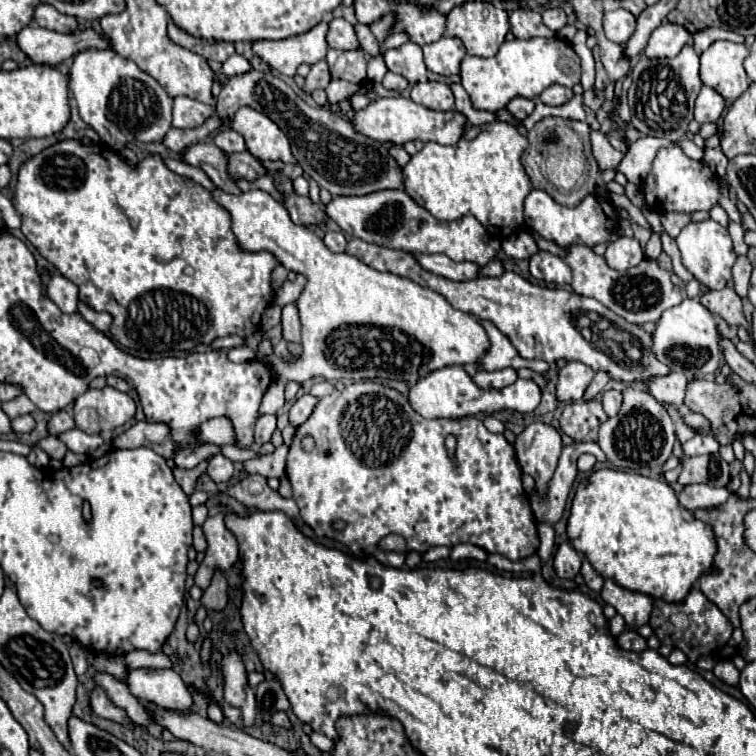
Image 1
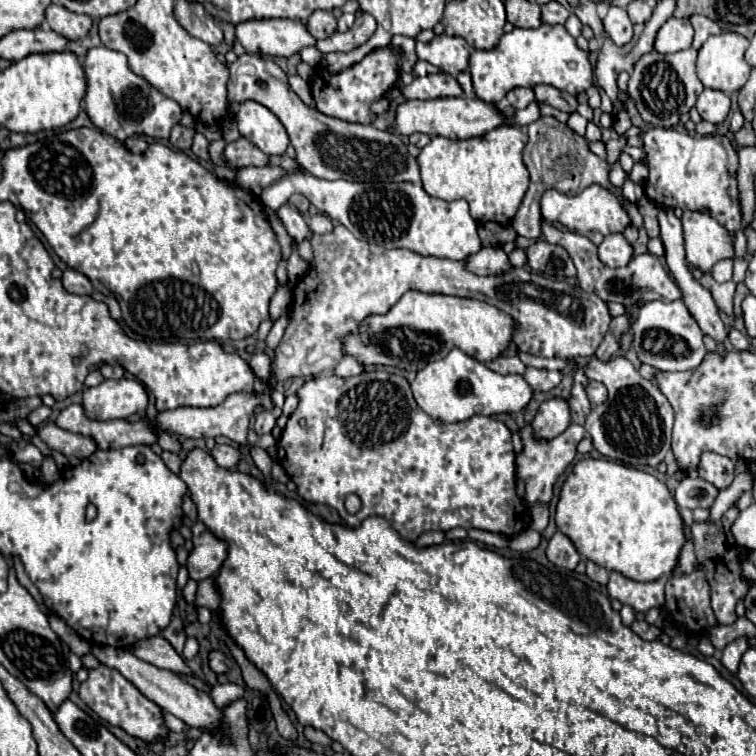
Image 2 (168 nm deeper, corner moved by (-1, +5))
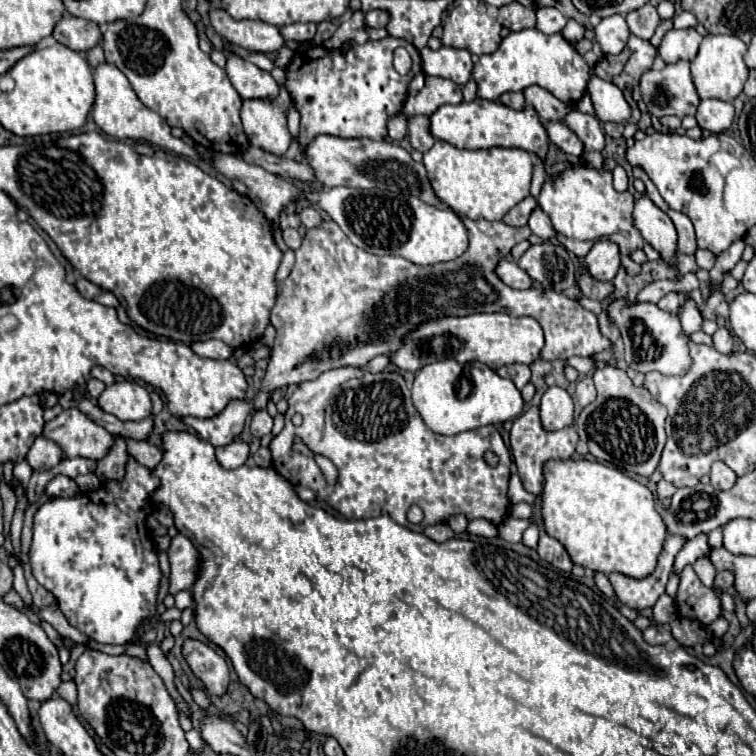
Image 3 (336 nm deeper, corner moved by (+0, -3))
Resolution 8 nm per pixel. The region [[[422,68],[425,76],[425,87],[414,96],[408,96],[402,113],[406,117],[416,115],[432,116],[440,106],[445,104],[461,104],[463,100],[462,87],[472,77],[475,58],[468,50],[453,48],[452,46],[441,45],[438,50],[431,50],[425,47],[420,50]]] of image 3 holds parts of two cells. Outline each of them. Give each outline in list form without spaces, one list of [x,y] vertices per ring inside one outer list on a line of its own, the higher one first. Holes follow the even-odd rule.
[[[441,45],[438,50],[422,48],[420,55],[423,71],[428,76],[445,78],[462,87],[472,77],[475,58],[468,50]]]
[[[425,76],[425,87],[414,96],[408,96],[402,113],[406,117],[416,115],[432,116],[440,106],[445,104],[461,104],[463,100],[462,86],[445,78]]]

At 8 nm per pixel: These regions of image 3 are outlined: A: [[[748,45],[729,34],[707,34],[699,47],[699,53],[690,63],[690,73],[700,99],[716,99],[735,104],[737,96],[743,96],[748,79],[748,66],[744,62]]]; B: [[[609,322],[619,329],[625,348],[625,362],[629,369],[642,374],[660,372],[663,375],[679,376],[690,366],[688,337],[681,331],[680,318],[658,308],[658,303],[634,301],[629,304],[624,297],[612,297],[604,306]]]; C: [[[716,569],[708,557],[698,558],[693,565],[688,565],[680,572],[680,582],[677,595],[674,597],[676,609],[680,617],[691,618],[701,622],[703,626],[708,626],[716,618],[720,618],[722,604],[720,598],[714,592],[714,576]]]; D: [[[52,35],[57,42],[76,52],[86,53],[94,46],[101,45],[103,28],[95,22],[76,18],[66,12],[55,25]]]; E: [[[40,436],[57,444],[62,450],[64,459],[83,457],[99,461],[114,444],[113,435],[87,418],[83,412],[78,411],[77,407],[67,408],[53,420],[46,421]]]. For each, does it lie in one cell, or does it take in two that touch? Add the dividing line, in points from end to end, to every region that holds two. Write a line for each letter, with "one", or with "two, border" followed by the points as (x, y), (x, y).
A: one
B: one
C: two, border (692, 565), (691, 567), (697, 576), (705, 584), (713, 588)
D: one
E: one

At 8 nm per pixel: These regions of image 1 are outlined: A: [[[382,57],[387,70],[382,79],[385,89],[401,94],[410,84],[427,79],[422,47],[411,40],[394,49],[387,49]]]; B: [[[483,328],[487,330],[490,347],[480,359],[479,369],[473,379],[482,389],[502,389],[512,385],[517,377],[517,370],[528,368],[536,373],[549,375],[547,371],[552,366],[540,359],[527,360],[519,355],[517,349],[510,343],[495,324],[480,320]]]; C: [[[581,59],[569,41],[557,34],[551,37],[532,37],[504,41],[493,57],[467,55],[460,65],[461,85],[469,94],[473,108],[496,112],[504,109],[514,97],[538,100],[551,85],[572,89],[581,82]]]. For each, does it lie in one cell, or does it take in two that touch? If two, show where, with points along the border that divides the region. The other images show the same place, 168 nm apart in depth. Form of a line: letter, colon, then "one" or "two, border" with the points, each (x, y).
A: two, border (387, 71), (391, 70), (400, 74), (410, 83)
B: two, border (479, 369), (496, 370), (512, 366), (516, 370)
C: one

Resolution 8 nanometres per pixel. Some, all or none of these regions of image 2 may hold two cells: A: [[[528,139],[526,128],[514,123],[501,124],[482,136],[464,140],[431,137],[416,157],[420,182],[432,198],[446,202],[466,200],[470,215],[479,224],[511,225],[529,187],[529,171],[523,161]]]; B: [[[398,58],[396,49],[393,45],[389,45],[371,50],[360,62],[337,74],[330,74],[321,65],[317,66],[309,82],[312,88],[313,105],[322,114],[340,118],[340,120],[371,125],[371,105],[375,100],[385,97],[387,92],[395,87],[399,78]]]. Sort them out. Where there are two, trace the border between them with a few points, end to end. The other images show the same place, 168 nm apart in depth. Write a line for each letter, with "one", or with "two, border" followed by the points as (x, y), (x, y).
A: one
B: one

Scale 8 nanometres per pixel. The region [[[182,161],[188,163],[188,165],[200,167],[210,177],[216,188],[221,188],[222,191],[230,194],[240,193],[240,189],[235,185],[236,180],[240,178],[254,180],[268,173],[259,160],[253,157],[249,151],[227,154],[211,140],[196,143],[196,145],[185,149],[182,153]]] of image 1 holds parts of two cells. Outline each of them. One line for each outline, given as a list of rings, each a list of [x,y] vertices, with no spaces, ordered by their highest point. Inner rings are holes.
[[[211,140],[196,143],[182,153],[182,161],[188,165],[200,167],[205,172],[216,188],[230,194],[240,193],[240,189],[228,177],[229,156]]]
[[[249,151],[230,153],[228,156],[228,177],[232,181],[239,180],[240,178],[254,180],[268,173],[259,160],[253,157]]]

